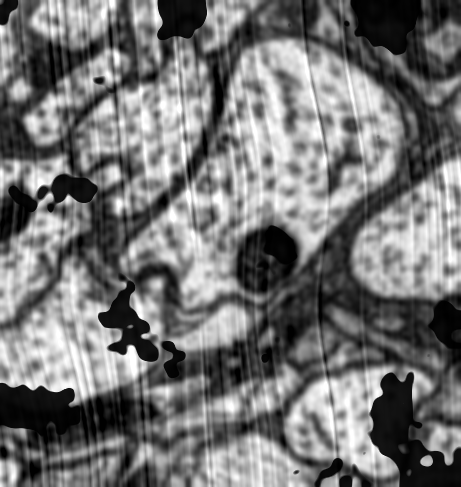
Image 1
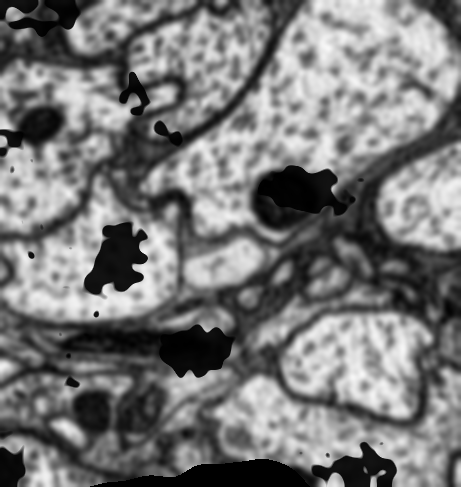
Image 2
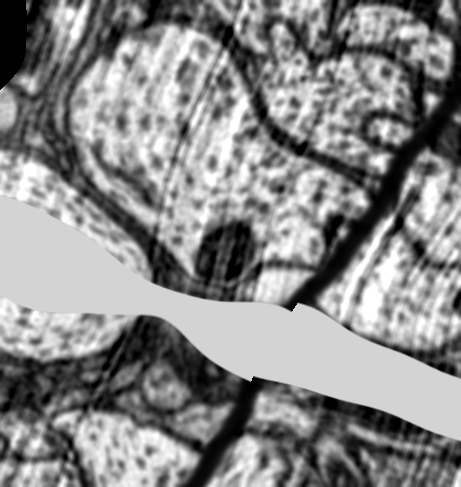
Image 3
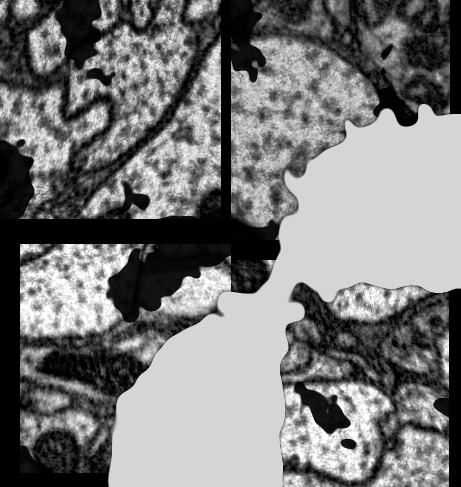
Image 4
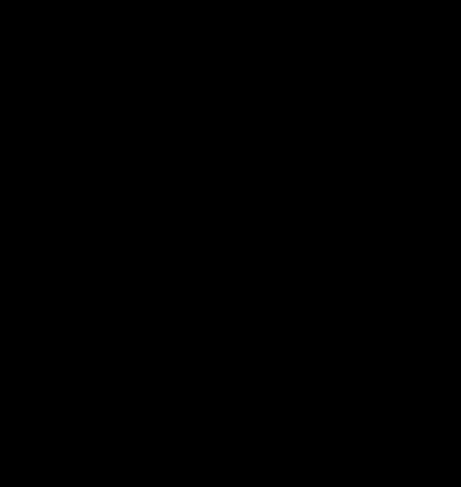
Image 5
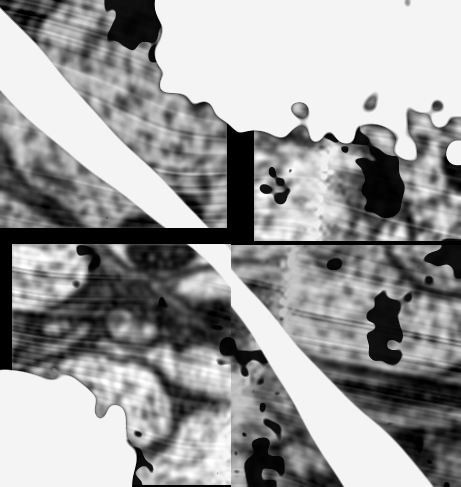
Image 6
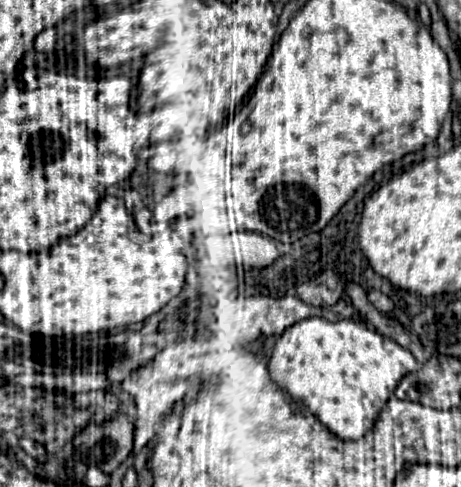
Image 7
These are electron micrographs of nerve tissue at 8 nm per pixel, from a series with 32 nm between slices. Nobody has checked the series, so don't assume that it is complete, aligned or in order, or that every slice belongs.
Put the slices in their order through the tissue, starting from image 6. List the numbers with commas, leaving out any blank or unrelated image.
6, 7, 3, 1, 2, 4

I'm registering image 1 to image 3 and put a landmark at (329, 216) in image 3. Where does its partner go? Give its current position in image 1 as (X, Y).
(169, 266)

